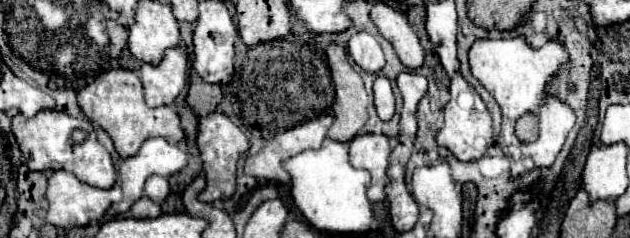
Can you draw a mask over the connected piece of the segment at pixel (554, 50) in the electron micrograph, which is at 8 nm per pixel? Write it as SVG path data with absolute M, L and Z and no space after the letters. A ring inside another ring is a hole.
M511 37L511 39L479 39L469 49L469 67L473 77L495 97L495 101L501 107L503 113L503 125L501 133L497 137L503 151L509 151L513 145L519 147L519 157L513 163L513 177L519 173L531 171L535 167L549 167L553 165L557 153L561 151L567 133L575 125L575 113L569 109L563 101L547 95L545 83L551 79L551 75L557 73L557 69L567 63L567 51L557 41L549 41L541 49L533 49L525 43L523 37ZM523 113L535 113L539 117L539 139L529 145L519 145L515 137L515 121Z

